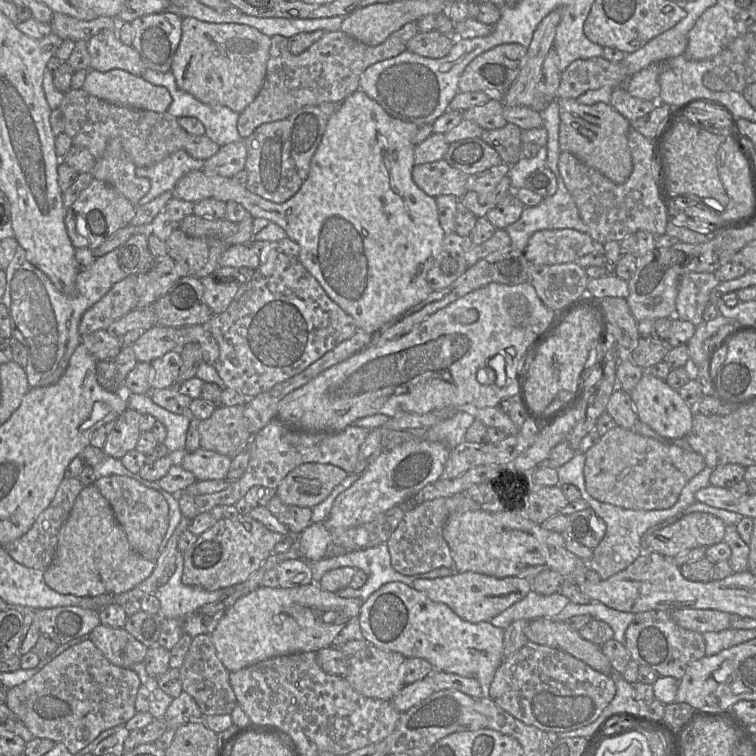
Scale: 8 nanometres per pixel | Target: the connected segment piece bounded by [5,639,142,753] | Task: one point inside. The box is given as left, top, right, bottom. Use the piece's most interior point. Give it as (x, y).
(72, 699)

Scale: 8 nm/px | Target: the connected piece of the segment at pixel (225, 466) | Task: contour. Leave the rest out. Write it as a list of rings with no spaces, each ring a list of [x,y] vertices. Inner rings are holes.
[[[201,447],[178,456],[178,463],[193,473],[197,481],[226,479],[231,462],[230,457]]]

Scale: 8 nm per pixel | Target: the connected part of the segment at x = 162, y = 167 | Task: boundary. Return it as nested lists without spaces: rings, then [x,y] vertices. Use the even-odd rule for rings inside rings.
[[[179,150],[149,167],[136,167],[136,175],[150,180],[150,190],[135,205],[144,205],[164,192],[172,191],[176,183],[187,173],[202,170],[203,160],[192,158]]]

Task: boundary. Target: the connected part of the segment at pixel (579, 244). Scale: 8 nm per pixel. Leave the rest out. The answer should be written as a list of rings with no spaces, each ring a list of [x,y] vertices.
[[[575,229],[539,230],[529,239],[524,251],[532,264],[554,265],[576,262],[591,253],[594,240]]]

